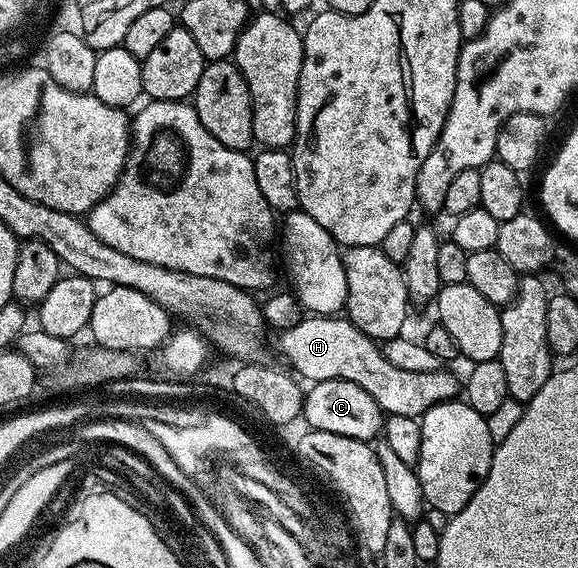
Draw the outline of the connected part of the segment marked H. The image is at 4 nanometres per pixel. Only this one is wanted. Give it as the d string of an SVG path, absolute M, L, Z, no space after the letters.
M310 314L296 326L280 333L277 339L279 350L286 355L285 363L303 381L356 382L356 386L364 386L364 390L368 390L368 394L376 398L383 413L391 416L404 414L421 418L429 408L445 400L455 399L460 392L459 377L457 380L447 370L438 369L420 374L413 370L400 370L400 366L392 366L376 341L361 332L348 318Z

